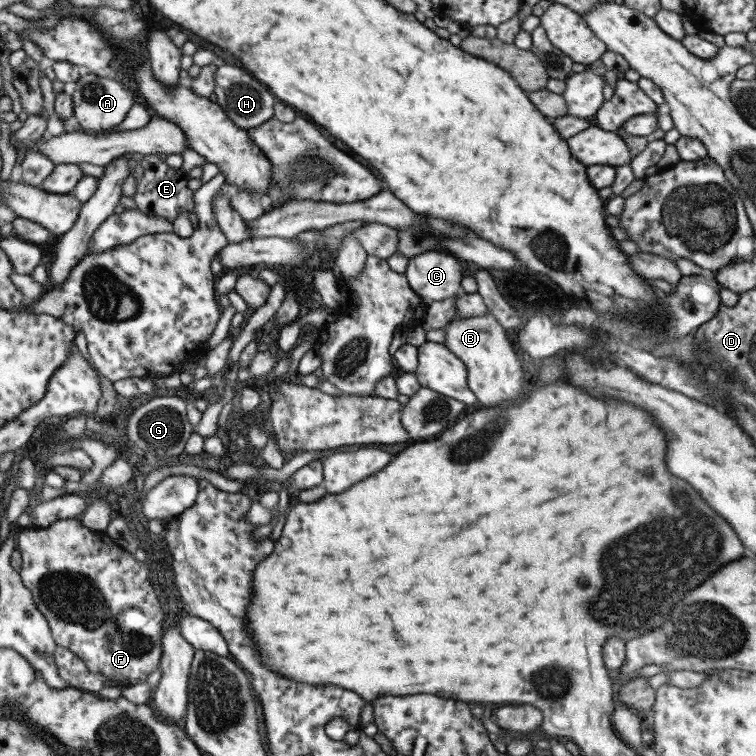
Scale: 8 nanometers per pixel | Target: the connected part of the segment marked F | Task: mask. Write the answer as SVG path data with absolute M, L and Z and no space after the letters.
M79 518L58 520L49 528L34 529L18 534L21 552L19 573L32 592L32 600L46 617L57 646L73 652L94 674L105 676L113 686L129 687L146 681L148 674L159 668L162 656L164 618L154 586L148 581L146 563L134 559L104 531L85 528Z

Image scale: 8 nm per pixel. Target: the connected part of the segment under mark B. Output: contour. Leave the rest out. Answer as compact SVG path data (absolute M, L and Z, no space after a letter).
M487 311L482 316L450 319L442 328L446 333L445 345L466 365L467 383L480 404L510 406L522 398L524 369L522 359L505 328Z

